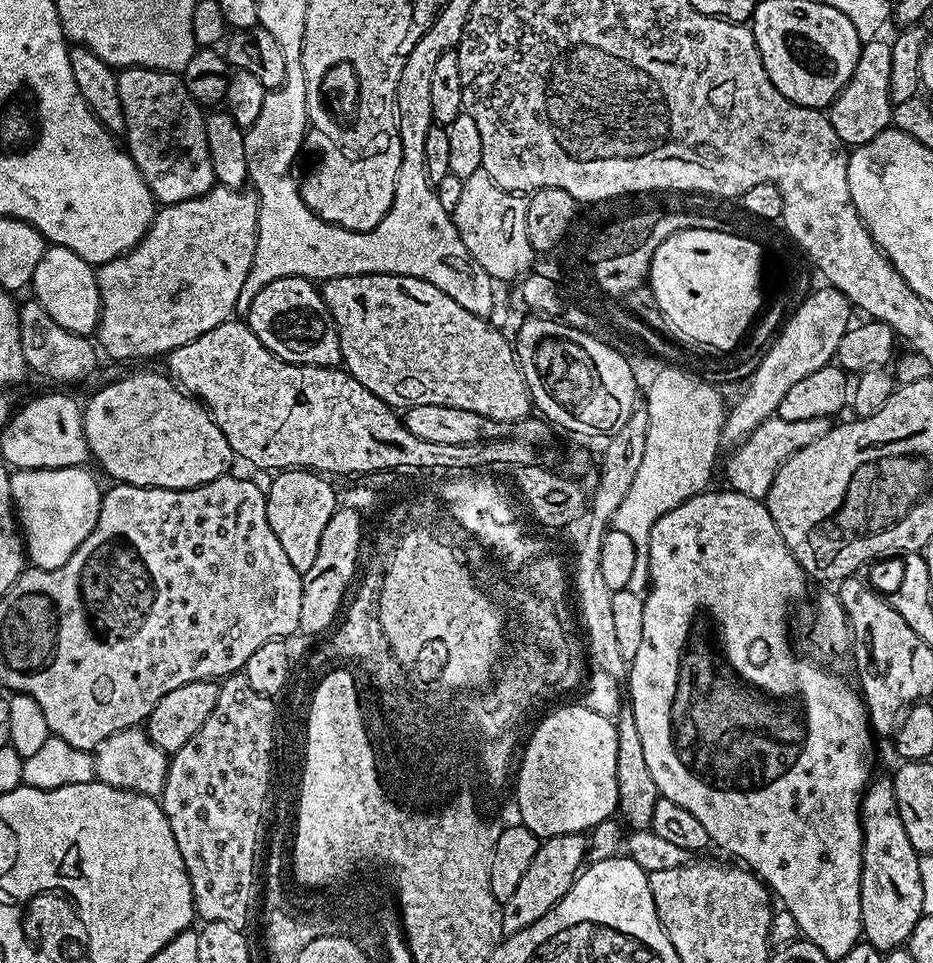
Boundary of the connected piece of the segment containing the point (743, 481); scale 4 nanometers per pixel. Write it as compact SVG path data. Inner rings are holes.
M780 415L771 416L750 438L735 445L732 457L728 460L724 472L728 475L727 487L733 492L741 492L755 500L764 500L770 486L778 474L778 470L789 460L794 453L810 446L822 434L826 434L830 427L829 417L806 418L805 420L783 420Z

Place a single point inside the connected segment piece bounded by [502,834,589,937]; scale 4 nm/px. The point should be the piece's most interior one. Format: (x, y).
(556, 866)

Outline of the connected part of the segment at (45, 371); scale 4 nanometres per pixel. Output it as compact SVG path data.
M34 298L20 304L20 325L22 326L22 354L28 363L29 373L57 380L57 385L76 384L84 380L96 368L98 348L89 337L79 336L54 322L46 310Z

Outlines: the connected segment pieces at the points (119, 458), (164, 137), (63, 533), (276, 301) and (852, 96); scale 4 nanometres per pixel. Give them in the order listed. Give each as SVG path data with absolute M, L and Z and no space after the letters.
M163 371L132 372L105 388L100 388L88 404L83 405L84 437L93 461L104 467L113 481L147 488L197 488L206 482L214 482L229 471L234 461L226 434L218 430L207 408L177 386Z
M125 68L118 75L118 94L122 98L122 110L126 118L123 130L123 135L128 136L126 151L134 166L138 166L146 186L152 192L153 200L165 205L205 196L216 184L214 166L210 166L210 150L206 142L205 113L186 90L183 79L177 73L163 72L157 68Z
M87 467L78 468L17 468L10 475L10 494L12 507L16 513L16 522L20 535L24 538L24 550L31 567L41 568L49 572L60 568L90 538L90 530L94 530L94 522L98 522L102 487L88 473Z
M305 276L278 278L262 286L254 294L254 302L250 302L246 323L266 350L286 362L323 368L335 368L341 363L336 324L321 289Z
M882 38L865 41L860 47L858 65L850 82L829 105L826 115L839 140L845 147L865 145L891 125L893 102L889 98L891 43Z

